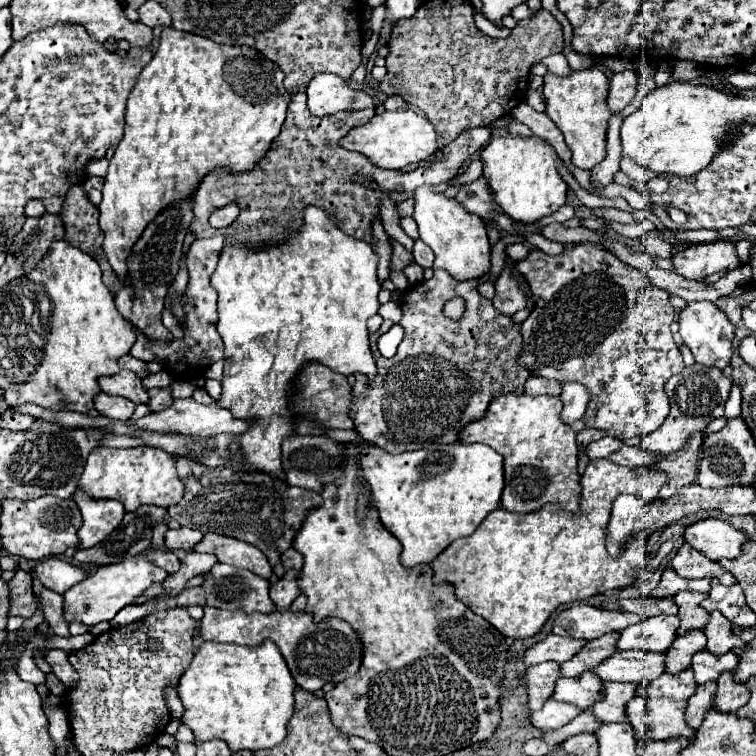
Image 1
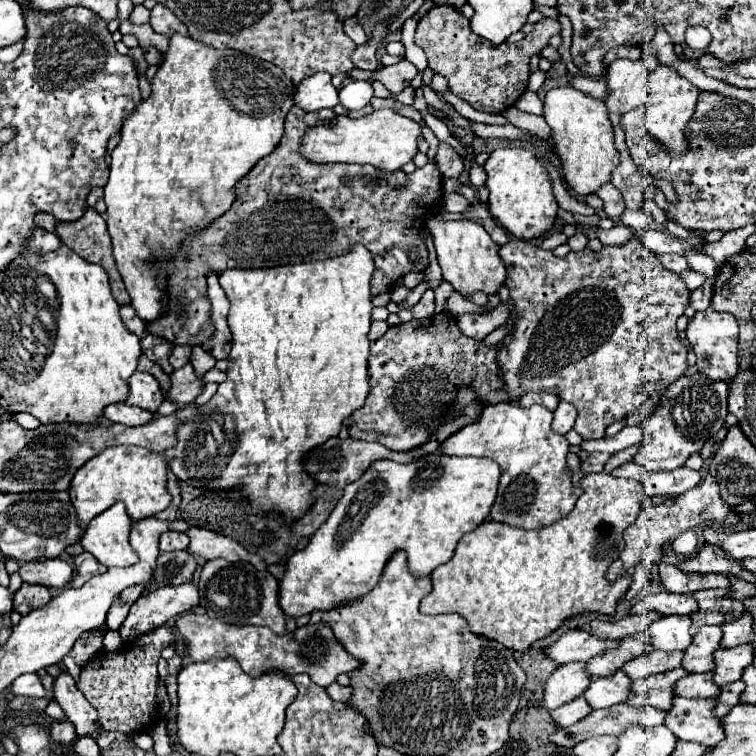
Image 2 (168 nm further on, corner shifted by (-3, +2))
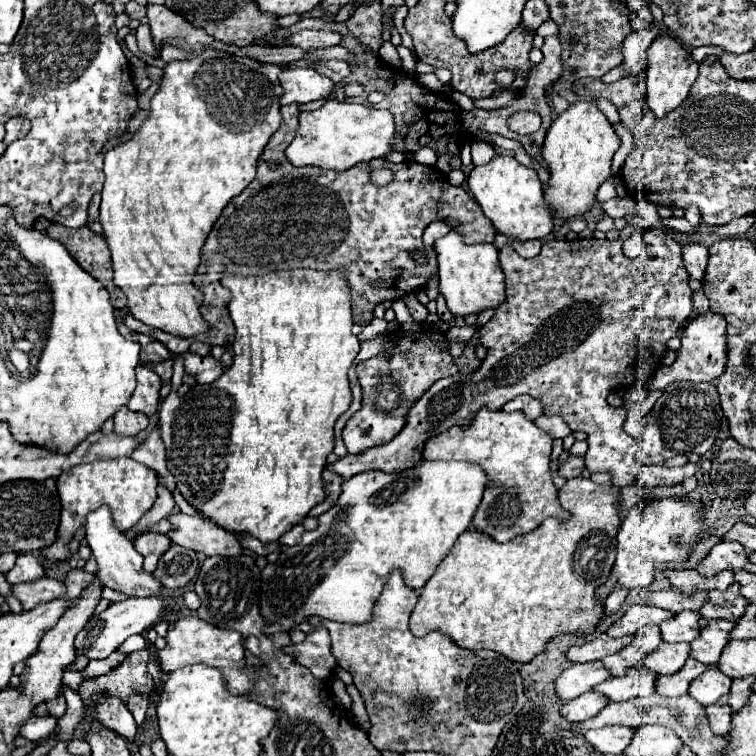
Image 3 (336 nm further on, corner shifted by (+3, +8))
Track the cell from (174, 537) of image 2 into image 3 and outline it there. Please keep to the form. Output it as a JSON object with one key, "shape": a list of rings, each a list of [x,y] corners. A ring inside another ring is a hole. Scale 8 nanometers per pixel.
{"shape":[[[145,532],[141,536],[137,536],[133,540],[133,546],[137,548],[139,554],[143,554],[145,562],[143,562],[143,570],[145,572],[153,572],[157,568],[159,556],[163,556],[165,550],[169,550],[171,540],[167,538],[167,534],[159,534],[159,532]]]}

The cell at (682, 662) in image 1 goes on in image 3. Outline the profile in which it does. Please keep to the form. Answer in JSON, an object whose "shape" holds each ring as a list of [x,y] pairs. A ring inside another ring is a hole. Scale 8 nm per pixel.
{"shape":[[[721,618],[719,620],[709,620],[709,624],[705,628],[701,628],[699,636],[691,642],[689,656],[707,664],[707,666],[717,664],[719,656],[721,656],[721,650],[729,642],[729,632],[731,632],[733,624],[735,622],[721,620]]]}

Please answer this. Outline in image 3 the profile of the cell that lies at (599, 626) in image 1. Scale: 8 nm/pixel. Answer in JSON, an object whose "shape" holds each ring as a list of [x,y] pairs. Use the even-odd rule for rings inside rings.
{"shape":[[[637,604],[631,606],[613,626],[607,628],[607,634],[611,638],[619,638],[619,636],[627,636],[637,632],[643,626],[657,626],[661,624],[661,620],[667,620],[673,612],[665,612],[661,608],[655,606],[645,606],[645,604]]]}

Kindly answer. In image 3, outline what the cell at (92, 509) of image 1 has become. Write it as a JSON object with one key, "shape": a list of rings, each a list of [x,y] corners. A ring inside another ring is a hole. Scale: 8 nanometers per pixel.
{"shape":[[[101,506],[95,512],[91,512],[87,516],[87,526],[85,526],[85,538],[87,544],[97,560],[97,578],[101,582],[101,586],[105,588],[113,588],[117,592],[123,592],[127,596],[149,596],[149,594],[159,594],[161,590],[161,582],[157,582],[151,574],[141,572],[141,564],[143,558],[141,554],[137,554],[137,550],[133,548],[131,540],[125,536],[125,532],[121,532],[111,516],[111,508],[109,506]]]}

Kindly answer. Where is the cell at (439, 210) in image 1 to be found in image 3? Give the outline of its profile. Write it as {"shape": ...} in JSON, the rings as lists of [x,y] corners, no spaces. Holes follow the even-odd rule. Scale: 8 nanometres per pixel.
{"shape":[[[451,230],[449,234],[435,240],[435,252],[441,278],[439,292],[445,296],[451,314],[479,314],[483,308],[497,308],[501,304],[505,298],[505,282],[497,258],[497,248],[493,244],[467,244],[457,230]]]}

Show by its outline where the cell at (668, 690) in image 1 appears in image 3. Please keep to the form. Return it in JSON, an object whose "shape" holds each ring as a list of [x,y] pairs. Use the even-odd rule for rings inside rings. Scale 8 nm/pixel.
{"shape":[[[709,668],[707,672],[703,672],[703,676],[695,678],[689,684],[689,696],[699,704],[709,706],[729,692],[729,684],[731,684],[729,676],[725,676],[717,668]]]}

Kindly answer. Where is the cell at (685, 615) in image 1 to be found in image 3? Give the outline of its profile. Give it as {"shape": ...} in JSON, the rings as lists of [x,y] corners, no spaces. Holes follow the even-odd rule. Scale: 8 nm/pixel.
{"shape":[[[733,582],[727,590],[709,590],[709,598],[699,610],[699,626],[705,626],[711,618],[727,618],[735,622],[745,612],[747,600],[739,594],[739,584]]]}

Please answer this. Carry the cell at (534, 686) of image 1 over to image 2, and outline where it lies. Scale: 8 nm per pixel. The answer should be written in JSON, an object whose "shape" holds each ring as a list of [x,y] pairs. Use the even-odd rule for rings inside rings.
{"shape":[[[585,662],[563,664],[549,676],[543,702],[549,710],[555,710],[557,706],[579,698],[583,690],[587,690],[587,686],[591,686],[591,674],[587,674]]]}

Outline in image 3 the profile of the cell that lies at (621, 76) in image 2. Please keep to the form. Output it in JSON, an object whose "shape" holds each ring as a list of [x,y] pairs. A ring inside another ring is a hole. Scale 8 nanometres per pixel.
{"shape":[[[639,30],[631,32],[623,44],[621,44],[621,54],[623,54],[623,66],[627,68],[629,76],[639,76],[647,68],[647,50],[651,42],[657,38],[653,30]]]}

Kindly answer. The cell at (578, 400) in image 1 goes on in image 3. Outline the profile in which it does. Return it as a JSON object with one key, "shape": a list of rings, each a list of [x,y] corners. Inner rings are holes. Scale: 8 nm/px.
{"shape":[[[543,414],[535,420],[535,424],[539,428],[543,428],[551,438],[565,438],[567,434],[571,434],[569,426],[565,424],[565,420],[559,416],[559,414]]]}

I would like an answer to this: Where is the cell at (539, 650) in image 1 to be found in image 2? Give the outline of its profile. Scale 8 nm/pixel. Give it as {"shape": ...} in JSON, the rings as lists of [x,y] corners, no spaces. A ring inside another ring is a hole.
{"shape":[[[573,630],[563,634],[551,648],[547,648],[547,656],[551,656],[557,664],[569,664],[569,662],[587,662],[593,656],[599,656],[619,644],[611,640],[599,640],[591,636],[585,630]]]}

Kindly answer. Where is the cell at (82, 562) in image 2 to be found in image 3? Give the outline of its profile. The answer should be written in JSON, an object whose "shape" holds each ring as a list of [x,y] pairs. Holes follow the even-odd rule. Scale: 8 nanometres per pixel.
{"shape":[[[83,568],[69,570],[69,572],[67,572],[67,576],[65,576],[67,596],[79,596],[79,594],[85,590],[85,586],[91,582],[91,578],[95,578],[95,574],[85,572]]]}

